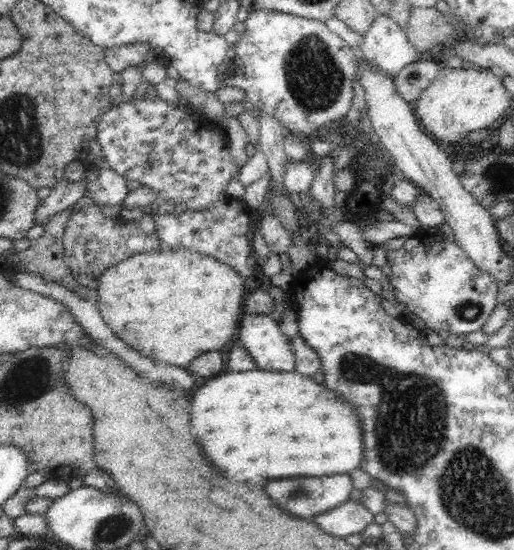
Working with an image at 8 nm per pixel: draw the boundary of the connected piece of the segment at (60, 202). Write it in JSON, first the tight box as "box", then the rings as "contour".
{"box":[33,178,86,226],"contour":[[[64,178],[60,183],[57,183],[53,188],[50,195],[42,204],[38,206],[33,226],[45,226],[52,216],[65,212],[67,209],[72,208],[80,198],[86,195],[86,179],[79,182],[71,183]]]}

